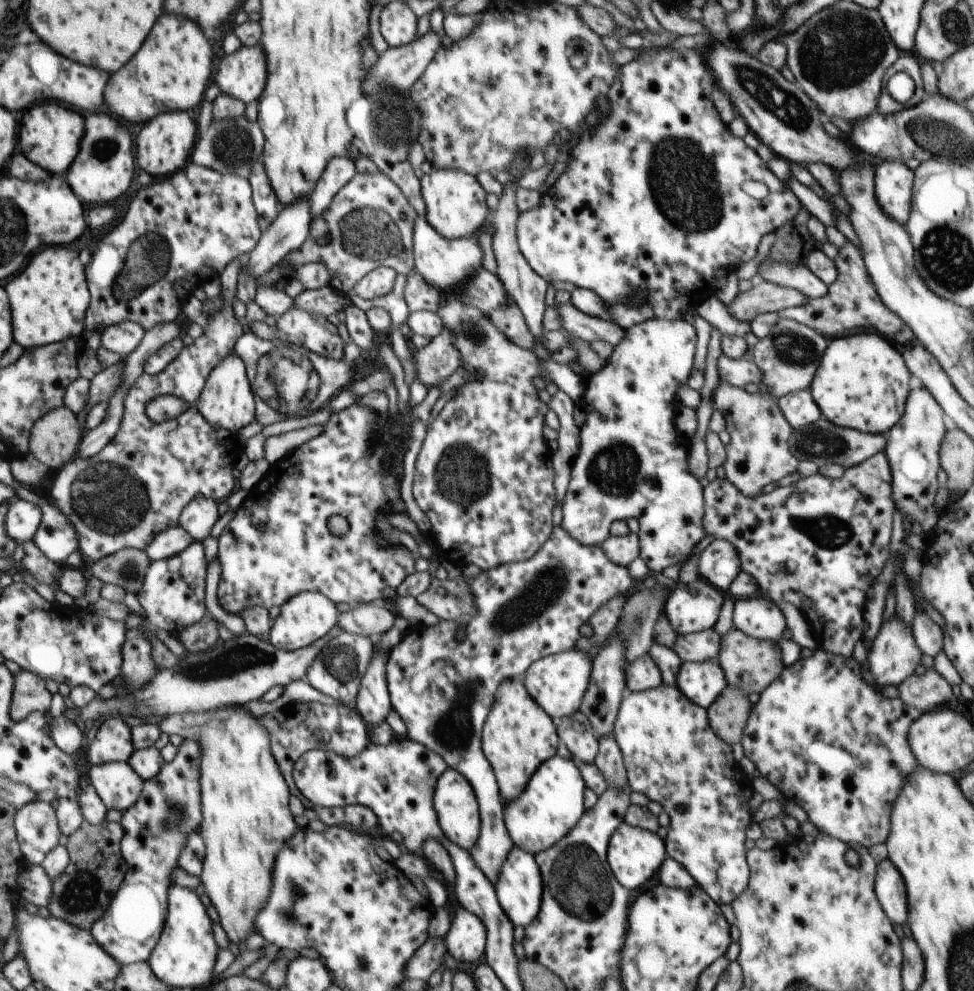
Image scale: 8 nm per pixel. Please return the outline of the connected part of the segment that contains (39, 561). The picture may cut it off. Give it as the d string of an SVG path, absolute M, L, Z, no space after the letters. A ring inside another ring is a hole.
M33 540L29 542L21 543L25 552L24 558L22 558L22 565L24 569L30 573L39 584L45 584L53 587L58 581L58 576L61 573L63 564L58 564L48 560Z

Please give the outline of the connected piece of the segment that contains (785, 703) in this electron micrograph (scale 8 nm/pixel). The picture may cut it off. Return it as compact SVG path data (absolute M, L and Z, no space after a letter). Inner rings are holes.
M819 648L812 652L812 656L808 658L800 658L795 664L785 667L782 672L780 672L780 676L778 676L778 678L776 678L776 680L774 680L774 682L772 682L772 684L770 684L770 686L768 686L768 688L766 688L766 690L760 694L760 700L758 700L758 703L751 706L751 712L741 739L742 746L744 747L744 754L746 754L746 757L754 763L759 776L766 778L776 789L778 789L786 801L794 802L799 807L803 808L806 811L808 820L810 820L810 822L814 824L818 830L820 830L820 833L832 836L832 838L836 838L838 840L842 840L842 842L846 844L856 845L857 849L859 849L861 846L869 849L872 848L872 846L876 846L876 844L885 843L885 841L888 839L888 834L890 834L890 812L892 812L892 806L894 806L894 802L896 802L896 798L898 798L898 794L900 794L900 790L902 790L902 786L904 786L904 782L906 782L908 774L914 772L914 770L916 770L916 766L919 766L916 758L914 757L914 754L911 752L908 743L908 732L910 726L918 718L920 718L922 714L920 711L914 708L914 706L908 706L908 704L904 704L904 702L902 702L902 700L899 698L894 698L893 700L890 698L885 698L882 696L880 689L877 687L870 688L870 686L867 686L866 680L866 672L863 670L861 665L856 660L854 660L853 657L845 658L833 653L825 652L822 648Z

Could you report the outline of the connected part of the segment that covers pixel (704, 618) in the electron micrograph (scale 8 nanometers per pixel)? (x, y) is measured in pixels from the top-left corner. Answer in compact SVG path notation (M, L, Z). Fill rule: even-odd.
M704 579L689 584L678 583L665 603L665 614L677 635L713 629L724 596Z

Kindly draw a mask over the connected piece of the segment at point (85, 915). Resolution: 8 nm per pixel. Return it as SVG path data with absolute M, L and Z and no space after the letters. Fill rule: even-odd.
M82 822L82 826L68 838L68 844L65 846L70 856L69 867L61 876L51 880L52 897L47 908L52 917L68 921L82 930L88 930L105 916L120 889L120 884L124 883L128 874L127 863L121 854L123 839L124 830L118 822Z

